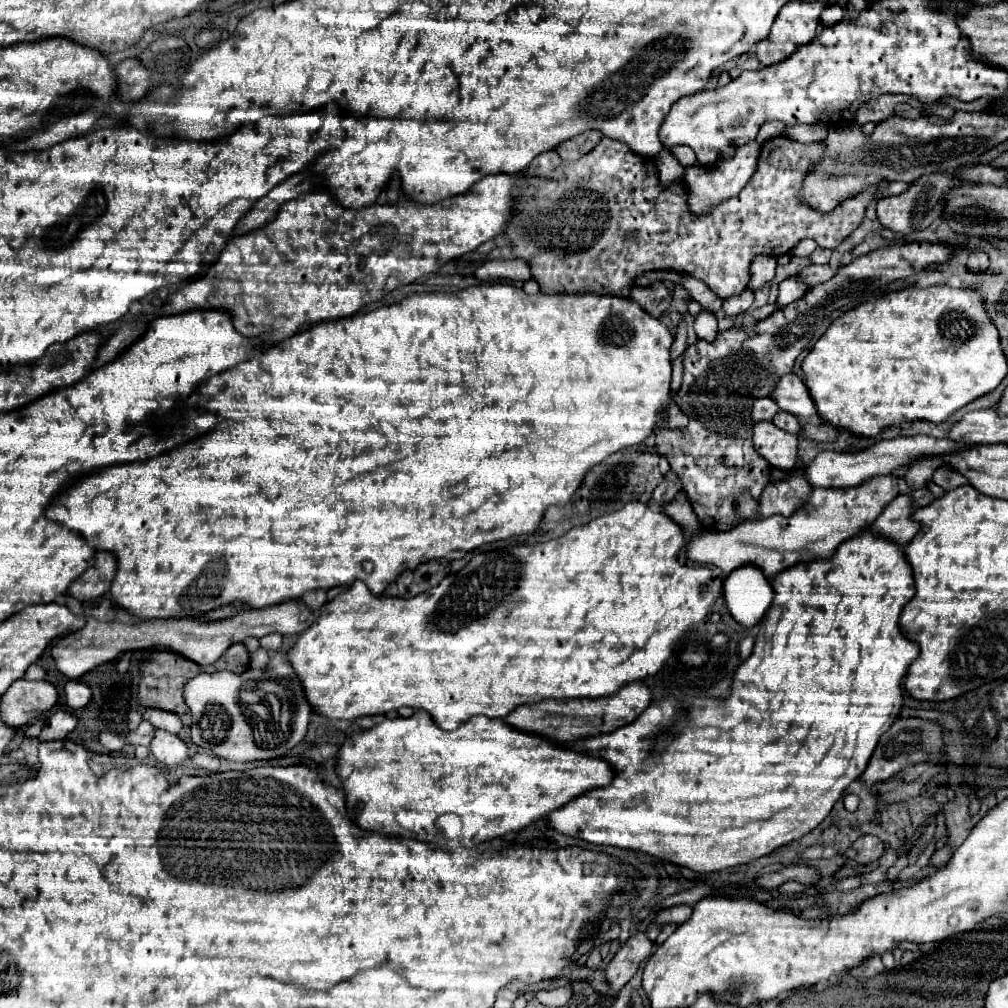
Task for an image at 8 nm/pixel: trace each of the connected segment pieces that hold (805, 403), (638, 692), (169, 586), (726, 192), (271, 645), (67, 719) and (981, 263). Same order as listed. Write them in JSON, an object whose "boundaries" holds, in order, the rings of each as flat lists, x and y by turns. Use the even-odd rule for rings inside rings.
{"boundaries":[[[786,375,780,379,780,383,774,387,770,397,776,399,778,407,782,411,788,411,800,419,816,419,816,405,810,397,810,391,806,383,796,375]],[[636,681,636,683,628,683,618,693,608,695,608,697,600,697,600,699,576,699,576,701,564,701,564,703,550,699,550,701,520,705,506,717,506,721,516,729,540,733,544,737,568,743,568,741,580,741,586,737,610,733,622,725,632,723,650,705,650,701,652,701,650,689,644,683],[538,711,548,711,554,717,548,717,548,719,546,719,546,715,538,717]],[[508,283,474,285,474,287,462,289,458,293,444,293,444,291,414,293,410,297,402,299,400,303,386,305,386,307,380,307,380,309,370,311,370,313,362,313,362,315,354,315,354,317,314,325,312,329,308,329,308,333,306,331,296,333,294,337,272,345,272,349,268,347,264,353,256,355,254,359,250,359,250,361,246,361,242,365,236,365,234,369,228,369,228,371,220,373,218,377,214,375,206,383,201,383,196,389,196,395,195,393,192,395,192,401,198,403,198,405,203,402,203,408,205,405,205,409,212,413,212,422,214,419,216,421,216,423,212,423,214,427,208,430,206,435,200,435,198,439,186,443,184,447,180,447,180,449,174,447,174,449,162,453,160,457,154,457,154,459,148,459,148,461,134,461,134,463,128,463,128,465,114,465,114,467,94,471,92,475,82,476,82,479,78,479,76,483,68,485,68,491,64,491,60,497,56,497,56,501,51,501,48,504,46,515,50,515,58,523,66,525,72,531,78,531,86,539,90,539,96,549,114,551,114,555,118,559,118,573,116,573,114,583,110,587,110,597,112,597,114,605,124,607,124,609,132,611,134,615,138,615,142,619,192,617,192,615,202,615,202,613,206,613,210,609,216,609,216,607,222,607,222,605,228,605,228,603,242,603,242,605,248,605,252,609,262,609,262,607,270,607,270,605,278,605,278,603,284,603,284,601,298,599,308,591,332,589,332,587,338,587,338,585,352,585,356,579,362,579,374,593,382,593,386,589,386,585,390,581,394,581,404,569,416,569,418,563,424,563,424,561,430,561,430,559,440,559,440,557,444,557,448,561,462,559,468,551,472,551,472,549,476,549,476,547,480,547,484,543,498,541,498,539,508,539,508,537,520,535,520,533,534,533,540,527,540,521,544,519,546,509,552,507,552,505,566,505,570,501,570,497,576,493,576,489,580,489,586,473,592,471,594,465,598,465,600,461,604,461,612,453,618,453,620,449,642,445,654,433,658,423,666,423,668,429,686,427,688,417,672,401,674,393,670,391,670,373,672,373,672,369,670,369,670,345,672,345,672,341,674,341,674,337,672,337,670,329,660,319,648,315,636,301,632,301,628,297,598,295,598,293,576,293,576,295,538,293,538,295,528,295,520,287,514,287,514,285,508,285]],[[750,141,748,145,740,147,736,151,736,155,728,161,720,161,718,165,694,165,690,169,686,169,684,181,688,185,688,207,694,215,706,215,710,213,716,205,720,205,722,201,728,201,730,197,738,195,744,185,748,183,748,179,752,177,752,173,756,171,756,161,760,155,760,145,756,141]],[[270,633,270,635,264,635,260,641,262,641,260,645,262,645,264,649,276,651,276,649,282,645,282,635,280,635,280,633]],[[58,711,58,713,54,713,54,715,48,719,46,727,42,729,40,741,64,739,64,737,74,729,74,723,76,723,76,719,74,719,72,713,68,713,68,711]],[[984,251,972,252,968,256,967,267,972,271,984,271,984,267,988,265,988,255]]]}

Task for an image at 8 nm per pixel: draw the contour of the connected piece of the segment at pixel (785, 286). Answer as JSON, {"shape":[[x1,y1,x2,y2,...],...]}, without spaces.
{"shape":[[796,277,784,279,784,281,780,283,780,295,778,295,778,301,776,301,778,307,786,307,786,305,790,305,792,301,804,297,806,289,808,289,806,283,802,283,802,281,796,279]]}

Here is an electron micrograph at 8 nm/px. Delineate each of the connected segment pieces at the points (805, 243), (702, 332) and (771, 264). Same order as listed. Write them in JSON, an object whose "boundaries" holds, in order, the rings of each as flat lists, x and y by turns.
{"boundaries":[[[804,239,800,241,800,245,796,245,796,249,792,249,792,257,810,257,817,248,817,243,812,239]],[[700,311,696,315,696,321,694,321,694,331,698,335,698,339,706,339,706,341,712,341,718,333,718,325,716,325,716,315,712,311]],[[758,255,752,265,750,265,750,289,760,289,764,287,776,273,776,257,768,257,768,255]]]}

